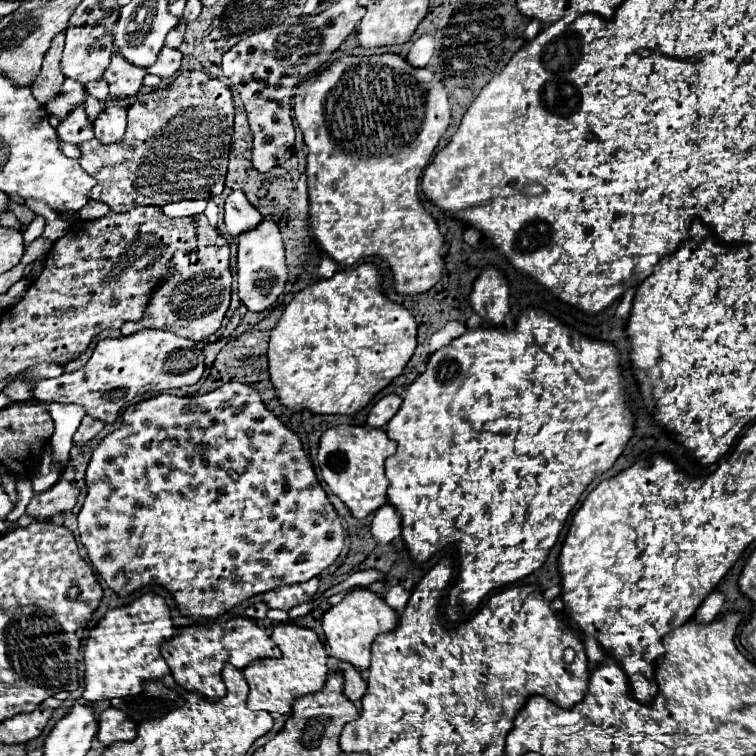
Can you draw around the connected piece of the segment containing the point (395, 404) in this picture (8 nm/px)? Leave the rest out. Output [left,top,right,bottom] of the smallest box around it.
[368,394,402,428]

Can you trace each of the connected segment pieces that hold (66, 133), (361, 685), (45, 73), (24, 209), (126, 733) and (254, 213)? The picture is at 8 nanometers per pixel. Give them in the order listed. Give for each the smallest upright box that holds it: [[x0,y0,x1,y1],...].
[[56,104,94,144],[328,660,366,704],[32,32,64,106],[9,201,36,226],[98,708,136,746],[224,190,262,236]]

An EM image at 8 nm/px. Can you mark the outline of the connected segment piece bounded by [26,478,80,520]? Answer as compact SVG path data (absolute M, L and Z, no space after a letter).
M62 478L48 492L34 494L28 508L26 508L26 512L34 520L48 520L54 514L72 510L76 506L76 502L78 502L78 496L80 496L80 488L74 482Z

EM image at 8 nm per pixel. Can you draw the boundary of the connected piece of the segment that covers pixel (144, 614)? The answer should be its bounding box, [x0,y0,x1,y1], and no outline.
[82,594,176,702]

